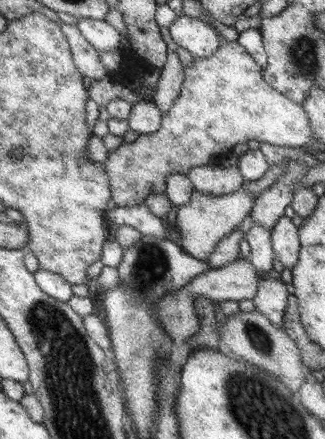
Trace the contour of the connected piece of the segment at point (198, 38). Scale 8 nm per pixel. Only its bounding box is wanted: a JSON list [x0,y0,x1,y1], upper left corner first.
[168,16,218,58]

